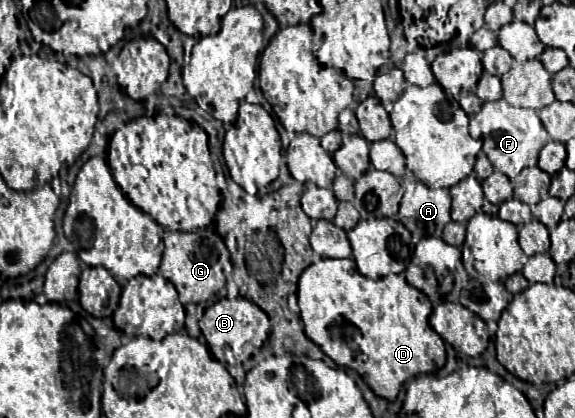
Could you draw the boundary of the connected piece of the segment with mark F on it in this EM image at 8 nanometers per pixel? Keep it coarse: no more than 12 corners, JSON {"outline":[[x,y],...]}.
{"outline":[[484,102],[470,132],[510,180],[550,140],[534,108]]}

